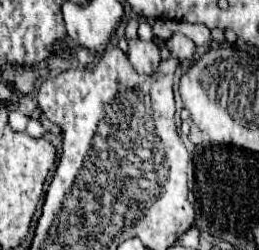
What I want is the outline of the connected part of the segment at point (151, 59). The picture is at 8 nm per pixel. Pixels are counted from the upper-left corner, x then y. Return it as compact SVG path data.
M130 38L128 40L128 58L136 72L140 74L152 74L160 64L160 50L156 42L146 42L142 38Z

